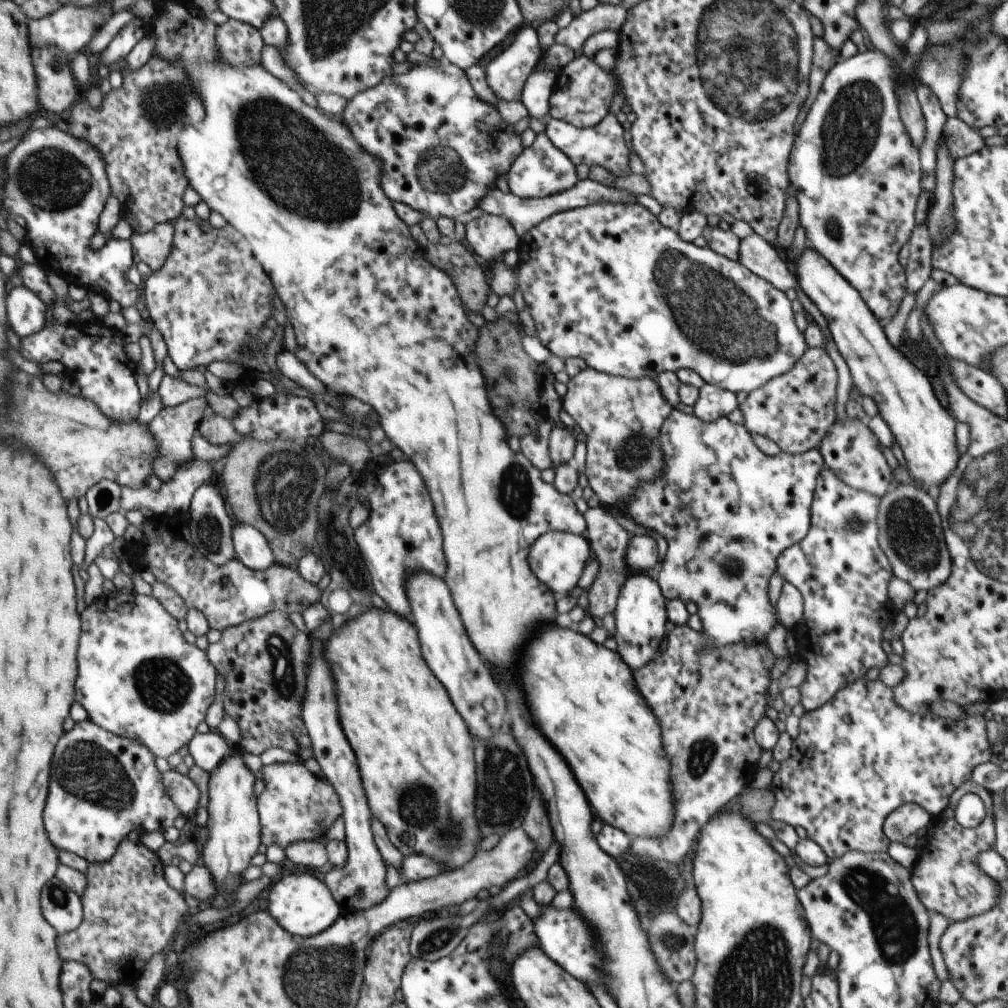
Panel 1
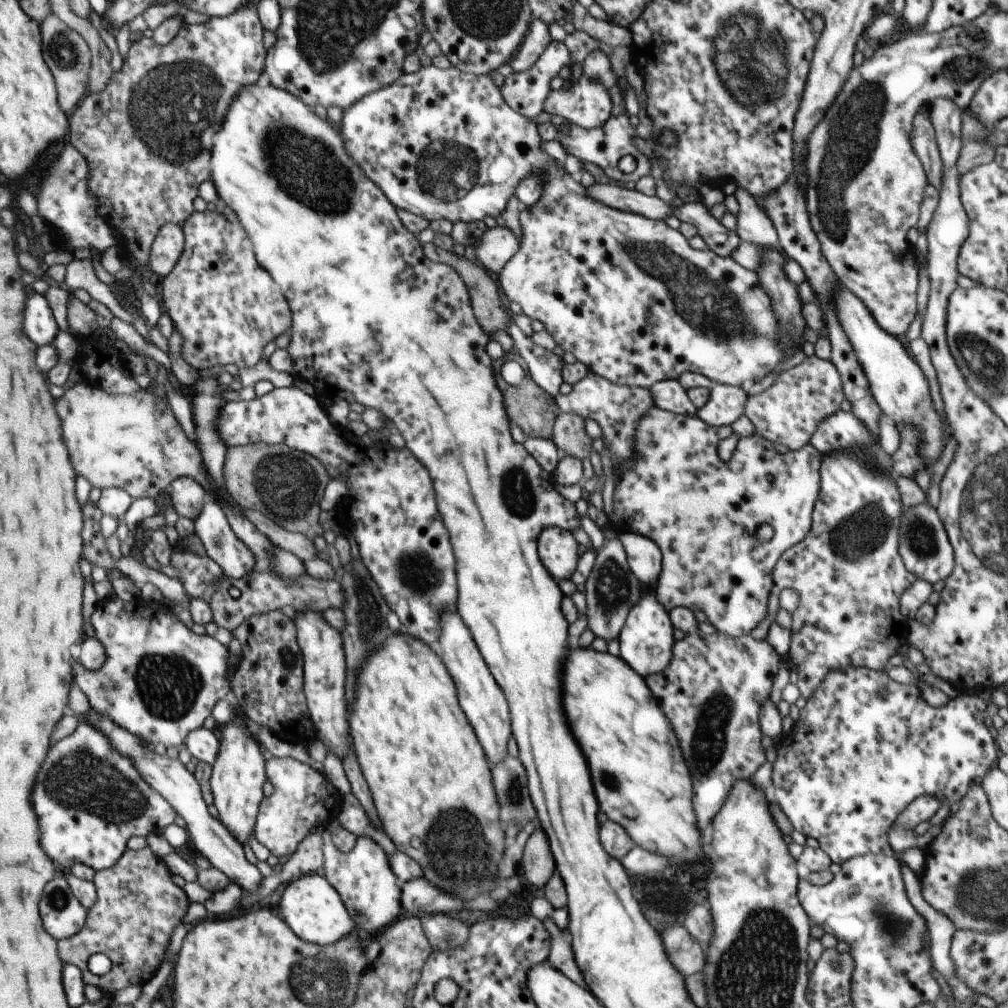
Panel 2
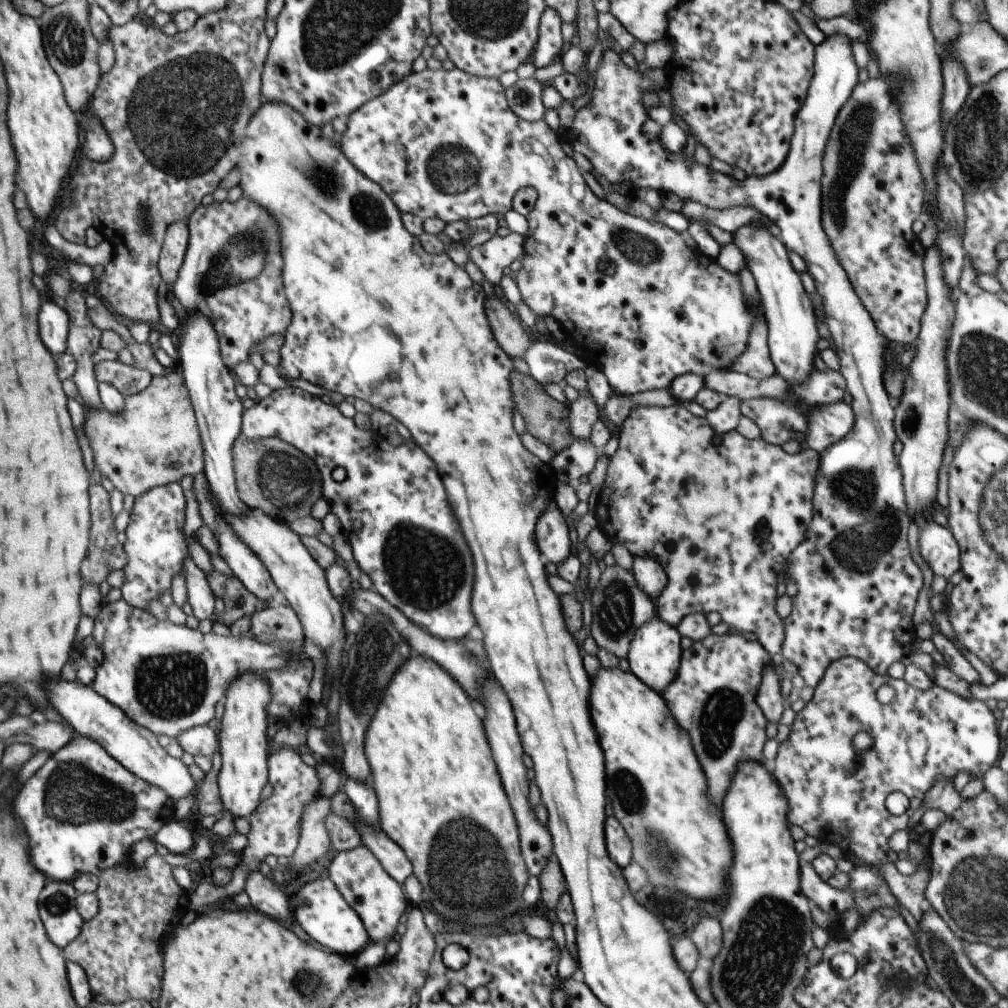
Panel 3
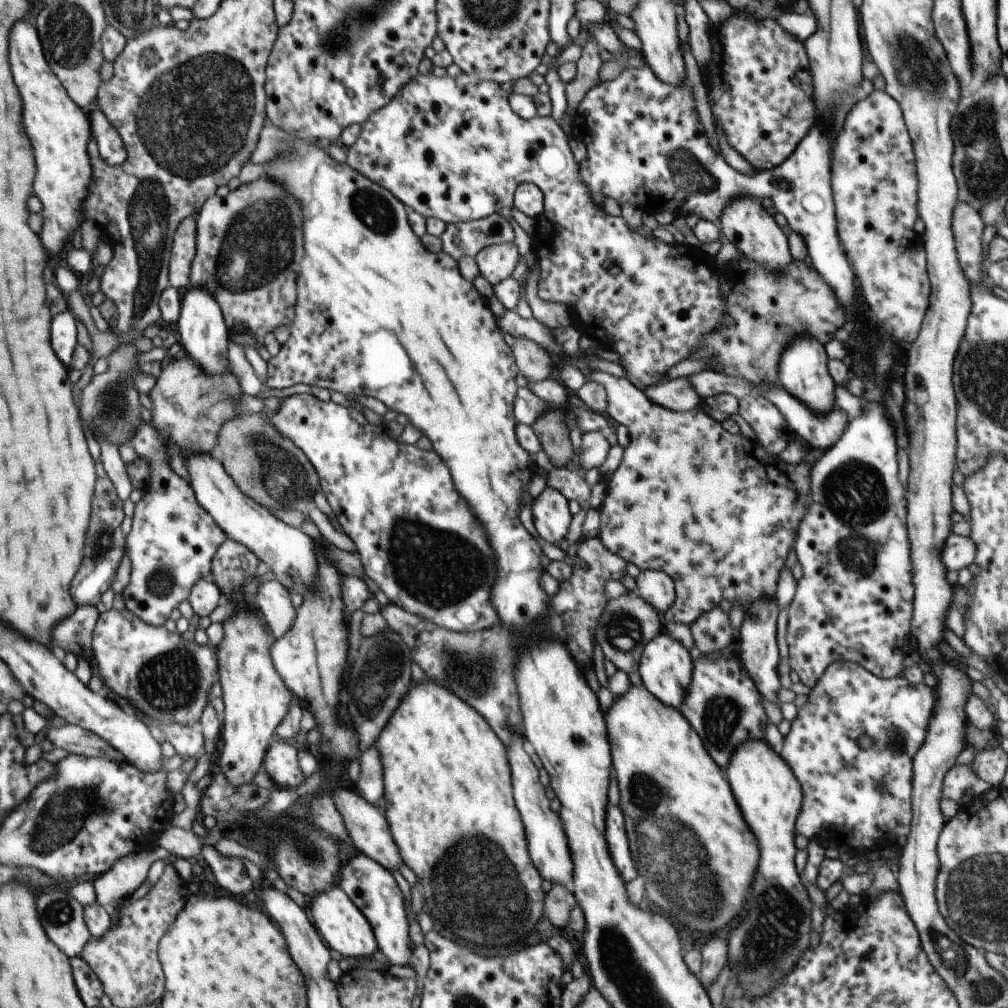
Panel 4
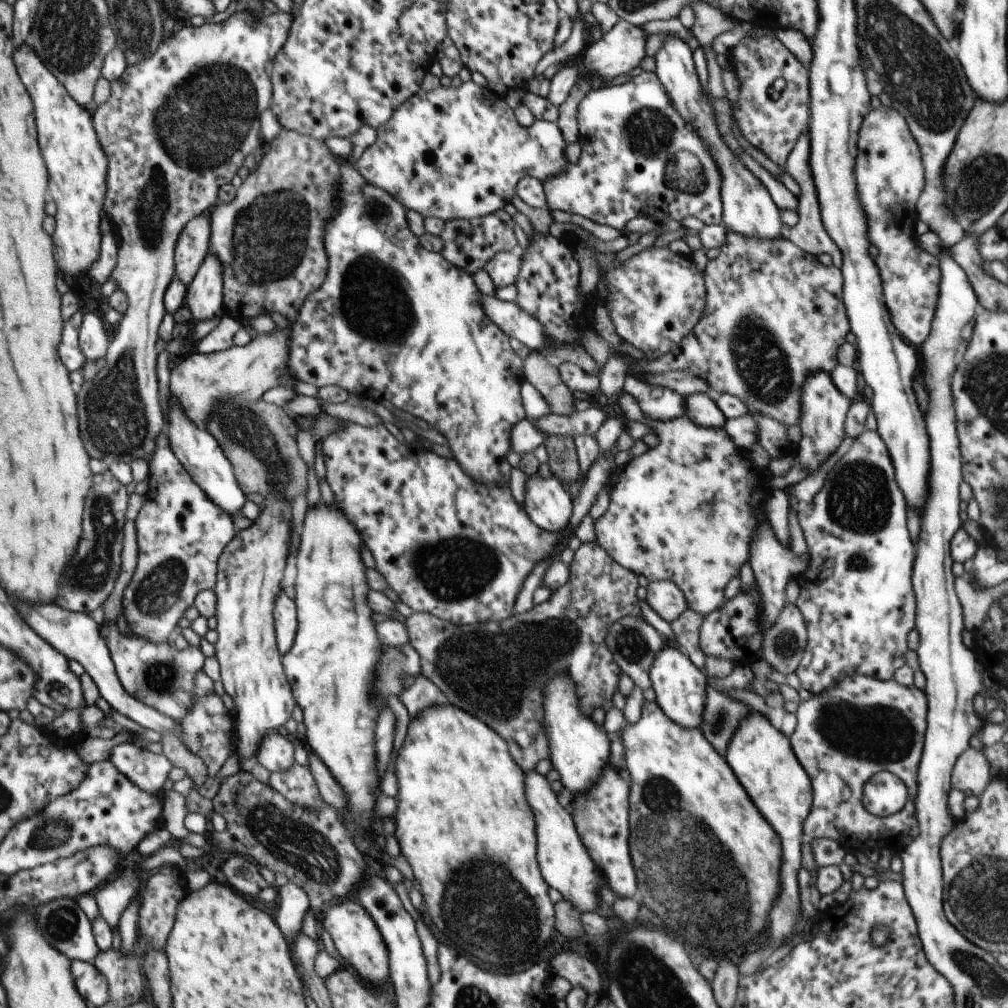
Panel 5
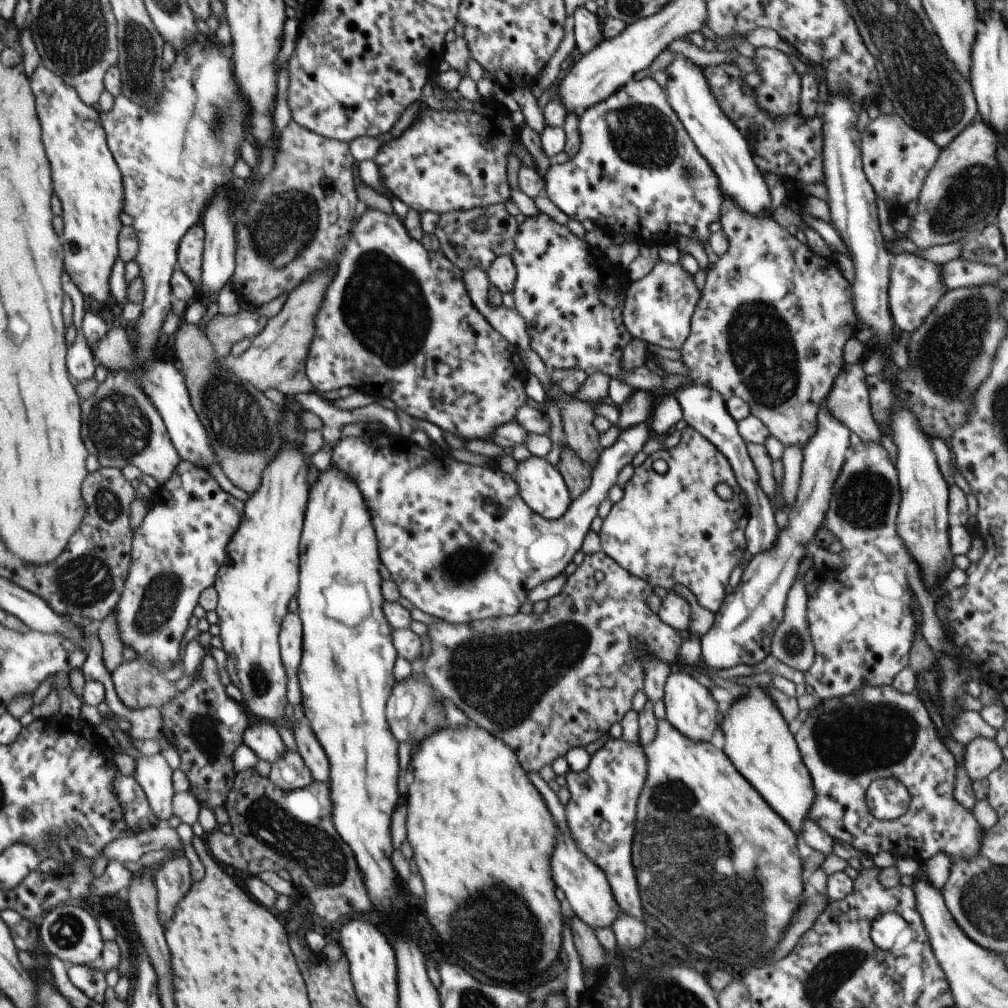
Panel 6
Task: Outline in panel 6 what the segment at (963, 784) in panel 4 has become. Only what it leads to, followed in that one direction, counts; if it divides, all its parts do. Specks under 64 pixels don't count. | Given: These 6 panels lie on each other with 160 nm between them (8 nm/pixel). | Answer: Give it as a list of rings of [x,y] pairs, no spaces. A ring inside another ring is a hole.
[[[975,738],[964,746],[964,764],[973,780],[986,778],[1005,761],[996,739]]]

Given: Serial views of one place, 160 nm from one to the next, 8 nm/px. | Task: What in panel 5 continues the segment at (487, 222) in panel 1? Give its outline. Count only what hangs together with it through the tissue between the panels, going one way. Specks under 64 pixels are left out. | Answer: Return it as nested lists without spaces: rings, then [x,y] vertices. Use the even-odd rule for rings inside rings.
[[[519,251],[498,252],[486,262],[485,270],[492,283],[500,289],[516,283],[521,264],[522,255]]]

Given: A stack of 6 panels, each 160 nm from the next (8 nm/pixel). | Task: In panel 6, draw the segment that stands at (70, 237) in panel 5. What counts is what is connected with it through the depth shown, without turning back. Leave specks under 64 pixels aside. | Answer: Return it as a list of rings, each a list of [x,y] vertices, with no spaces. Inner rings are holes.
[[[38,68],[32,76],[46,134],[46,154],[54,162],[54,192],[63,204],[66,270],[77,286],[76,293],[104,304],[111,297],[110,275],[119,258],[120,213],[125,208],[123,176],[107,145],[97,107],[86,104],[61,75]]]

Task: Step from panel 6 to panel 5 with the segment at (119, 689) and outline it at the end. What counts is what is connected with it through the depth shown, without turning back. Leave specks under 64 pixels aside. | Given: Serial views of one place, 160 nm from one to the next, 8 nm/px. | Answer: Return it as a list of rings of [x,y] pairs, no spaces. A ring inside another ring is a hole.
[[[102,622],[99,631],[106,642],[124,691],[173,720],[184,719],[192,708],[194,697],[199,693],[195,679],[206,658],[200,648],[188,646],[184,650],[178,650],[174,644],[168,642],[150,642],[129,630],[121,633],[114,622]]]

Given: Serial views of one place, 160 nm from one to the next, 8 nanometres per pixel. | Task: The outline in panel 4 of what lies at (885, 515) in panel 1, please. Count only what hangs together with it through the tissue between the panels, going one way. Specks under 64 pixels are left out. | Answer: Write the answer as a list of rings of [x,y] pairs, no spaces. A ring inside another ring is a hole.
[[[950,533],[945,540],[941,559],[948,571],[958,572],[975,562],[977,553],[976,543],[969,536]]]

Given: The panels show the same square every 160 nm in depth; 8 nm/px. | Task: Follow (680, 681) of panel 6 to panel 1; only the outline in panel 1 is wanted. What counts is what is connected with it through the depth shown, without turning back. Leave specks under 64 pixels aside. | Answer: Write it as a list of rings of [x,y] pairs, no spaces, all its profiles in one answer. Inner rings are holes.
[[[641,571],[629,572],[626,582],[620,588],[614,613],[614,638],[618,643],[617,654],[631,669],[637,670],[646,666],[654,656],[659,655],[658,648],[666,636],[667,599],[658,587],[654,574]]]

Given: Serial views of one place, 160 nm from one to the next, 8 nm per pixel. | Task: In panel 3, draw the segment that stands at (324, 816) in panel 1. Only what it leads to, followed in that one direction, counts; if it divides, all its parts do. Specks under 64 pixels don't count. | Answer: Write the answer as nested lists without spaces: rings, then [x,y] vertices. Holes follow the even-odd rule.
[[[274,746],[267,758],[269,783],[273,786],[273,793],[269,799],[260,802],[258,808],[248,816],[250,832],[247,834],[248,844],[241,854],[241,861],[233,870],[230,884],[219,887],[212,883],[201,883],[194,893],[189,895],[190,908],[198,912],[202,908],[212,906],[214,902],[224,899],[230,894],[244,891],[247,876],[259,871],[260,864],[266,856],[284,856],[290,858],[295,853],[301,829],[301,818],[306,804],[319,794],[320,779],[314,767],[306,765],[300,755],[290,747]]]

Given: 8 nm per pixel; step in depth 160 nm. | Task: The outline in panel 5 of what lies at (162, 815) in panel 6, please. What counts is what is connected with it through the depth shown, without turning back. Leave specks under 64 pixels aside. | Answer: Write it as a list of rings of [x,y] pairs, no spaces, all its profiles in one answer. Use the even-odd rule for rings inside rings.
[[[124,742],[112,748],[109,761],[140,790],[158,796],[163,795],[162,786],[173,768],[163,753],[154,754]]]

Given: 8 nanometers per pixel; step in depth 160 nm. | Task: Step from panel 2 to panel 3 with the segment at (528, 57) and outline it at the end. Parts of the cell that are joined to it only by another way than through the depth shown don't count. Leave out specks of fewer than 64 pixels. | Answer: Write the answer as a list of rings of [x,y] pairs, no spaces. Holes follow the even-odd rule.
[[[546,7],[539,24],[539,37],[530,58],[536,68],[548,66],[558,60],[566,48],[561,31],[563,20],[556,9]]]

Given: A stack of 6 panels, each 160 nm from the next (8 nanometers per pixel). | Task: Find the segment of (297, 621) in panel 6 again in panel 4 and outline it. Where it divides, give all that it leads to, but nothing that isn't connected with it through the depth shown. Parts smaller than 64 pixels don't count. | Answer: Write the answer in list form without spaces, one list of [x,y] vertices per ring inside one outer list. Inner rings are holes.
[[[272,580],[263,582],[256,593],[255,606],[274,640],[282,638],[290,630],[297,615],[289,592],[282,583]]]

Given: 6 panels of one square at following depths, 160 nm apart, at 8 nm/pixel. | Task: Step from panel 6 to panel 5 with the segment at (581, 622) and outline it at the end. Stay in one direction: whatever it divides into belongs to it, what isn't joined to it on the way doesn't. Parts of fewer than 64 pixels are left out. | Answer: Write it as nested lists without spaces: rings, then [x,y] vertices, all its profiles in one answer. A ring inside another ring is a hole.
[[[584,542],[576,550],[569,565],[568,582],[556,589],[547,602],[534,606],[524,614],[514,613],[502,622],[486,622],[472,626],[454,626],[428,613],[413,612],[404,626],[408,632],[408,644],[420,656],[421,674],[428,678],[449,701],[451,706],[472,714],[490,726],[507,744],[510,755],[522,771],[535,770],[540,760],[550,759],[550,748],[542,726],[542,700],[544,686],[550,678],[566,674],[576,682],[578,698],[584,698],[584,710],[592,715],[596,708],[605,711],[613,707],[612,696],[618,690],[620,668],[614,662],[612,652],[606,644],[608,630],[622,616],[640,616],[636,590],[639,586],[637,575],[615,562],[598,542]],[[525,730],[530,736],[530,746],[520,746],[516,734]]]

